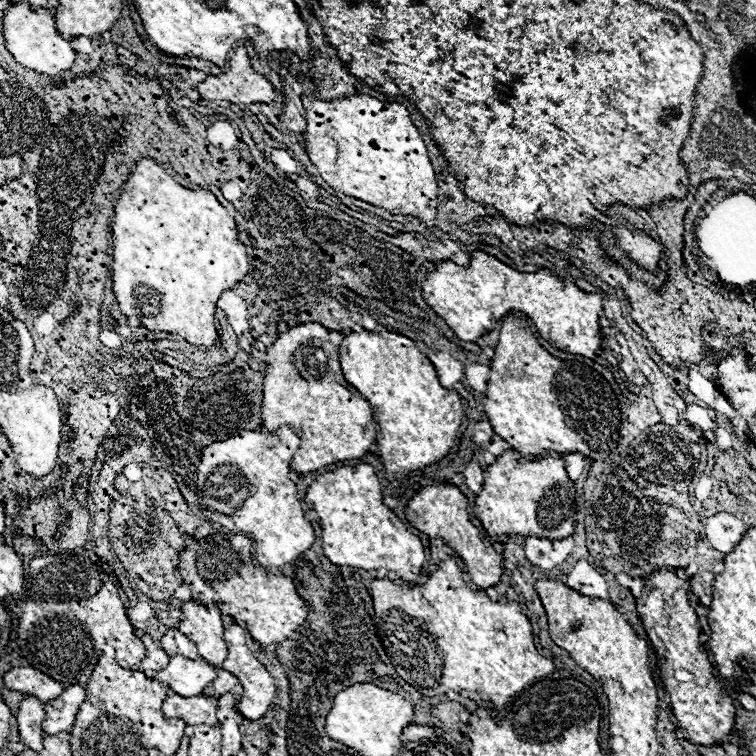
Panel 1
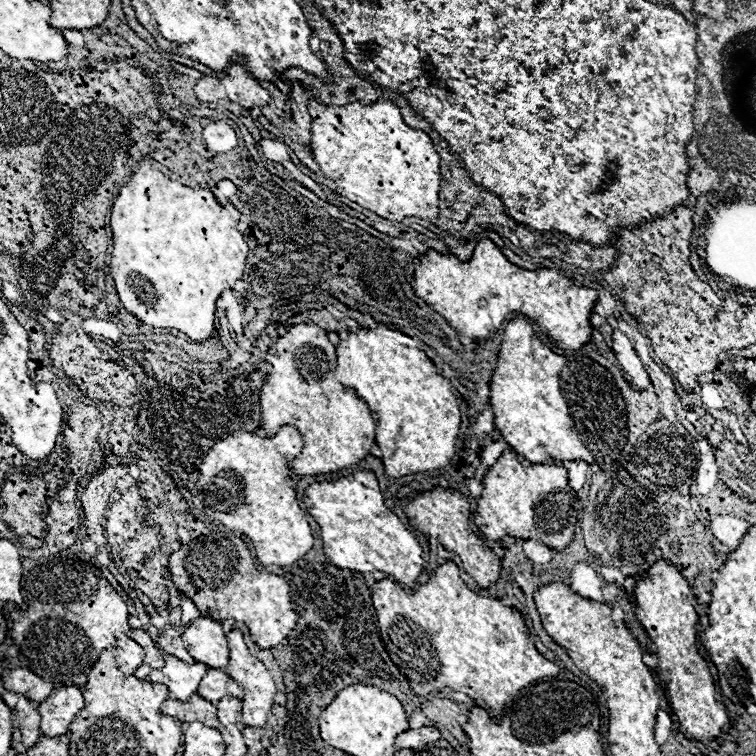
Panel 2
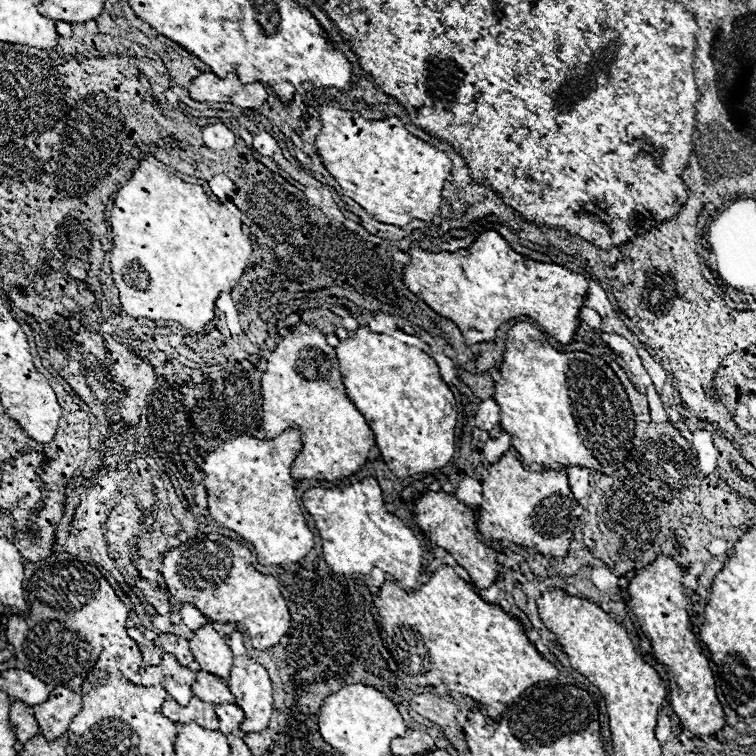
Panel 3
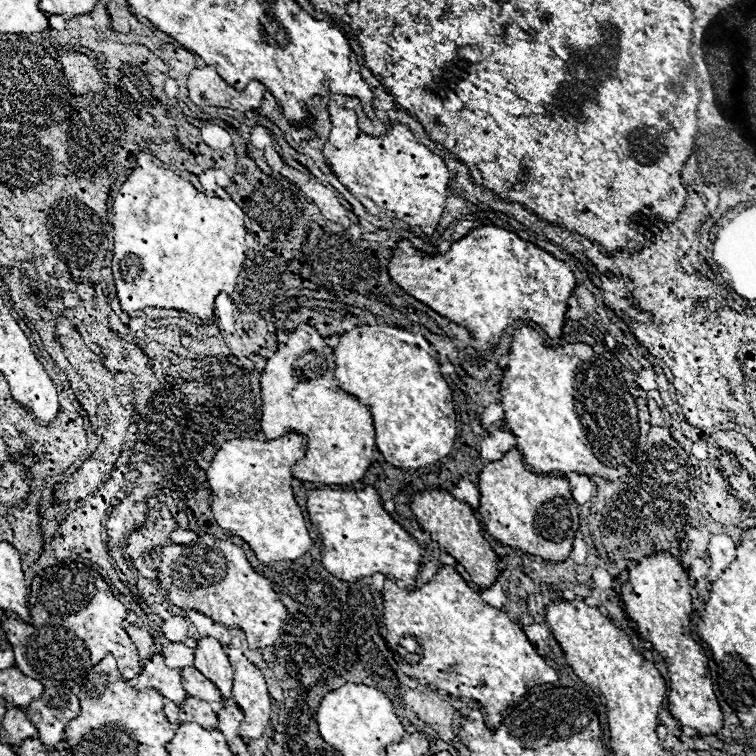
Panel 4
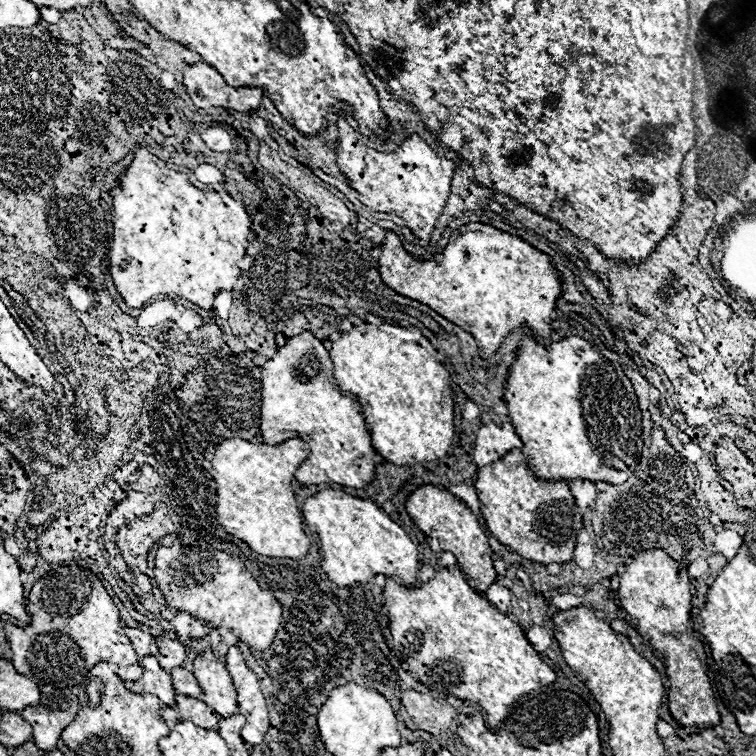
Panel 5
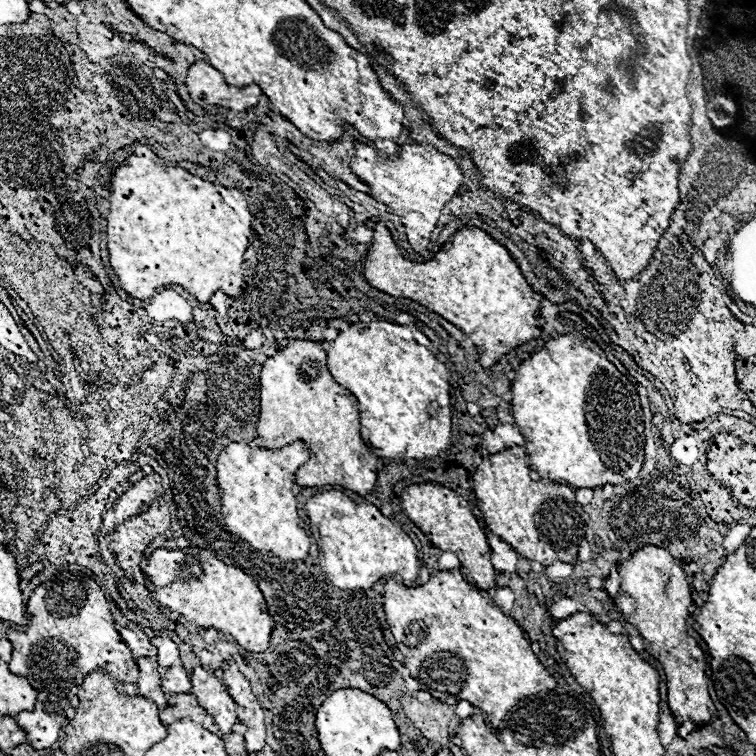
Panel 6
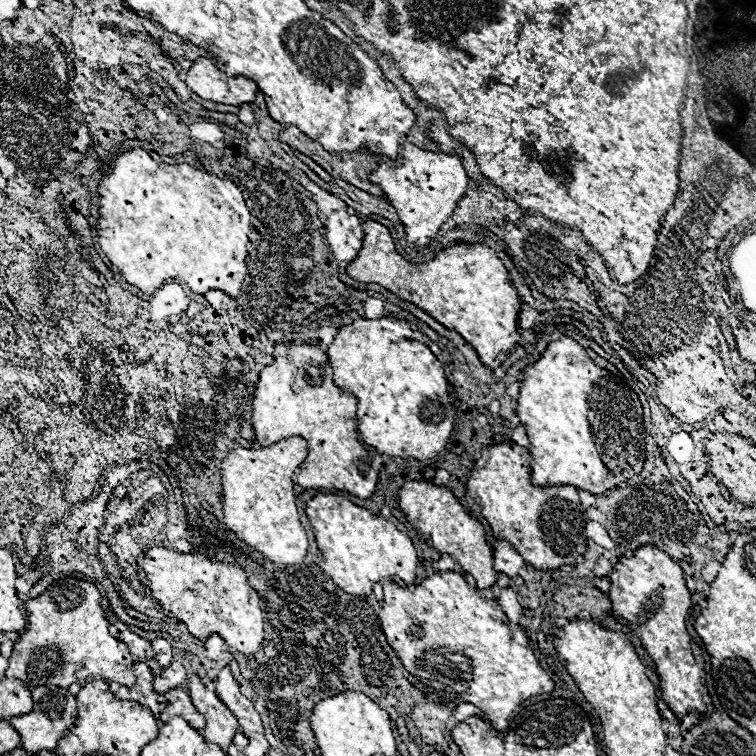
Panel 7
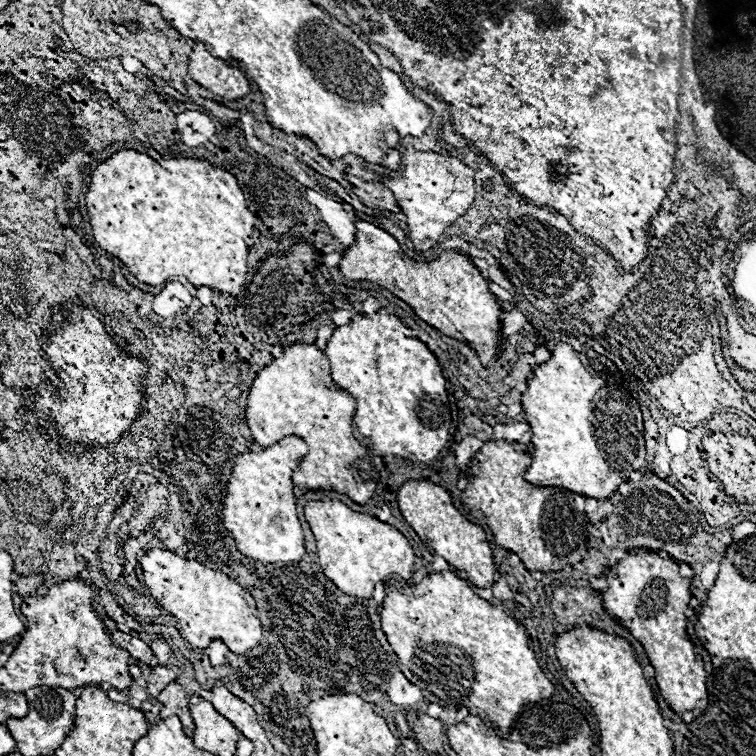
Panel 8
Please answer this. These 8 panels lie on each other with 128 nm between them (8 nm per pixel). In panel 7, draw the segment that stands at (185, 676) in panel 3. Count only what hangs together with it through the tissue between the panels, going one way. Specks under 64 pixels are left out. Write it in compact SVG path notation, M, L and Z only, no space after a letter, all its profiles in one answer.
M136 662L134 664L134 676L136 676L134 688L112 684L110 686L112 694L116 694L116 698L122 698L122 700L136 700L136 702L144 704L146 708L150 708L154 714L162 712L166 706L158 702L158 692L154 690L154 674L152 674L152 670L144 662Z

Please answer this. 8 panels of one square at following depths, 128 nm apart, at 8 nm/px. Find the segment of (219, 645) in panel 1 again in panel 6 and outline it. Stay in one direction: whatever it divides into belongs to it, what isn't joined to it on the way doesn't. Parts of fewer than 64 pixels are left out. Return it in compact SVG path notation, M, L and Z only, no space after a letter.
M196 666L192 670L192 694L198 698L200 706L208 710L210 716L216 720L216 726L222 734L228 734L238 722L236 702L228 694L224 682L202 666Z

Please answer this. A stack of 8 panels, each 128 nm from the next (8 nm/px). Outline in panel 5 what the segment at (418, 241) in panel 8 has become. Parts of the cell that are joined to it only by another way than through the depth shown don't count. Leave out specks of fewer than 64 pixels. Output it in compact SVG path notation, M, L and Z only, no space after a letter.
M344 112L338 114L336 126L336 164L350 180L350 186L360 194L360 202L370 210L400 216L414 236L420 238L422 244L428 244L434 224L450 196L454 162L440 158L418 134L410 134L394 152L380 152L358 140L358 132L352 130Z

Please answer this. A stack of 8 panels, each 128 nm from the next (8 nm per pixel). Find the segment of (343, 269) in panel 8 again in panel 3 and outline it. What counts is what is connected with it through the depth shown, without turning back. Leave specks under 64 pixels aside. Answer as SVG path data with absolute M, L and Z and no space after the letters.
M498 232L480 234L468 250L430 252L412 246L408 254L410 262L404 268L404 284L408 284L408 288L418 298L422 298L434 312L440 312L440 316L452 320L462 332L468 346L478 342L492 342L496 338L498 326L516 316L530 316L536 324L542 326L546 334L554 336L560 344L570 344L578 330L578 314L588 292L588 280L582 274L576 274L564 266L524 258L522 254L514 252Z

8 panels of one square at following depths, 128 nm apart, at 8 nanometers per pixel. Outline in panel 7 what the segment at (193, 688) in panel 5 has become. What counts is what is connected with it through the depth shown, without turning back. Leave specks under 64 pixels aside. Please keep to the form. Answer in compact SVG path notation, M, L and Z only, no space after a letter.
M172 662L170 666L162 668L162 672L160 672L160 674L156 674L154 688L156 688L156 692L164 694L164 692L168 692L168 690L172 690L172 688L182 686L182 682L184 682L186 678L188 678L188 676L186 676L184 666L182 666L182 664L178 664L178 662Z

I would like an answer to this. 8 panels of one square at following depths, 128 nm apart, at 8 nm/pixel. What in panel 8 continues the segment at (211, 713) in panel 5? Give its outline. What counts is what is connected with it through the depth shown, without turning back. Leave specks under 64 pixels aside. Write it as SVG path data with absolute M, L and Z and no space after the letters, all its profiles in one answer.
M172 682L168 684L168 688L164 688L164 692L160 692L160 696L156 696L156 700L160 700L160 704L170 710L173 715L180 716L180 722L184 724L184 730L192 736L196 726L192 720L192 714L188 710L188 694L182 690L180 684Z

